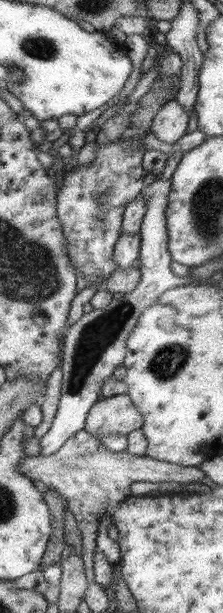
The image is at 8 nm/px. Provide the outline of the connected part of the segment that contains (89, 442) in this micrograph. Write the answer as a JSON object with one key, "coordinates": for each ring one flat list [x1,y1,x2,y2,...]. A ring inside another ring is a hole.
{"coordinates":[[84,429,75,432,51,456,27,456,17,463,17,470,31,480,39,480,47,487,55,488,65,501,67,511,74,517,82,536,81,559,85,578,89,583,94,581,93,550,96,548,95,536,100,519,130,494,129,486,135,482,195,483,205,476,199,467,166,463,147,456,133,456,126,450,120,453,111,452,101,444,99,438,91,436]]}

